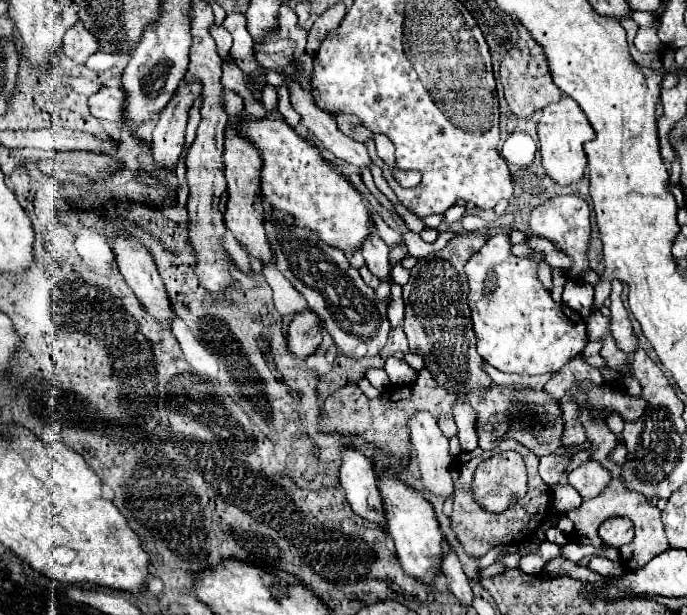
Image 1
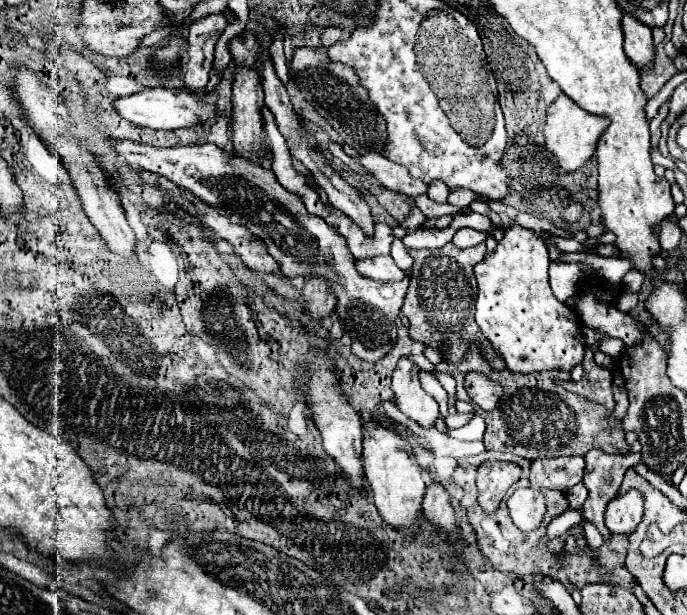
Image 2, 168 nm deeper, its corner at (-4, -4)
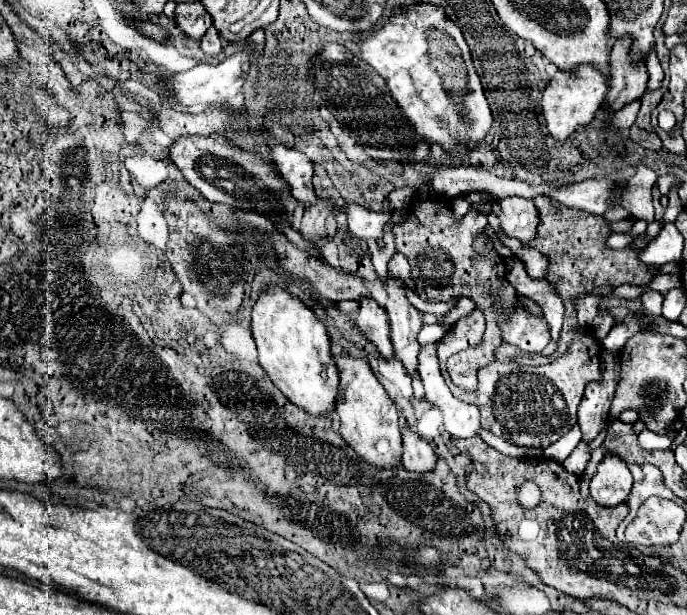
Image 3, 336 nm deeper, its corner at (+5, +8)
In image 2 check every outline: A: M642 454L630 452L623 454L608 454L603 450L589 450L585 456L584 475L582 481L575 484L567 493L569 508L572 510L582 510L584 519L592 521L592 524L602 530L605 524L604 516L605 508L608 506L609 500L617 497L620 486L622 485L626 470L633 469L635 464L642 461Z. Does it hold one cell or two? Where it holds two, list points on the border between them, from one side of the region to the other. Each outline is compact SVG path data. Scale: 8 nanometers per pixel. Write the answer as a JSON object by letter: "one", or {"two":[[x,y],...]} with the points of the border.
{"A":{"two":[[582,481],[587,490],[587,495],[578,508]]}}

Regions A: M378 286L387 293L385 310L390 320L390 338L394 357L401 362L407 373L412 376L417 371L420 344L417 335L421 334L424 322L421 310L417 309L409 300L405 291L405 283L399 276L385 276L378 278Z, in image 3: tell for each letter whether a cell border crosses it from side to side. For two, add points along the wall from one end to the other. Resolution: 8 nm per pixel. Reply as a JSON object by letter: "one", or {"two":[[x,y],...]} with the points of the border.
{"A":"one"}

